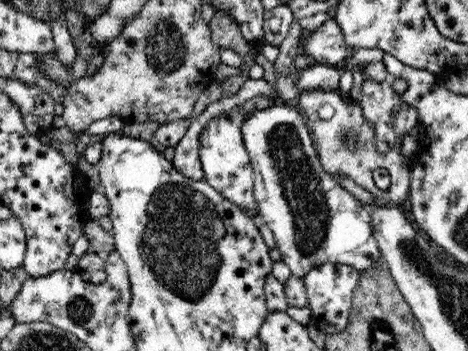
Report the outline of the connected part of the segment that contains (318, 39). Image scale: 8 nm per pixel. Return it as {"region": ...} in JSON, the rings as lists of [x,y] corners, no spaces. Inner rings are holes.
{"region":[[[335,19],[327,20],[318,25],[315,31],[306,32],[302,38],[302,49],[306,57],[310,56],[316,63],[343,65],[346,58],[352,53],[346,49],[342,31],[338,28]]]}

